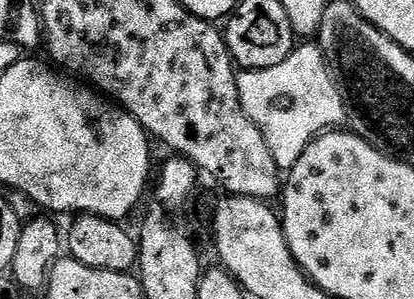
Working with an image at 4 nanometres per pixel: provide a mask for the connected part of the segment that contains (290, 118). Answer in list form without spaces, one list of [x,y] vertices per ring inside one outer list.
[[[298,43],[290,56],[279,62],[279,66],[242,71],[238,75],[237,85],[247,118],[251,118],[255,126],[259,126],[263,138],[267,138],[267,146],[271,146],[271,154],[275,157],[277,167],[282,170],[293,168],[295,162],[299,162],[299,154],[307,150],[310,140],[314,140],[322,132],[340,129],[346,123],[347,109],[341,100],[341,91],[333,81],[329,63],[325,61],[325,56],[316,43]]]

